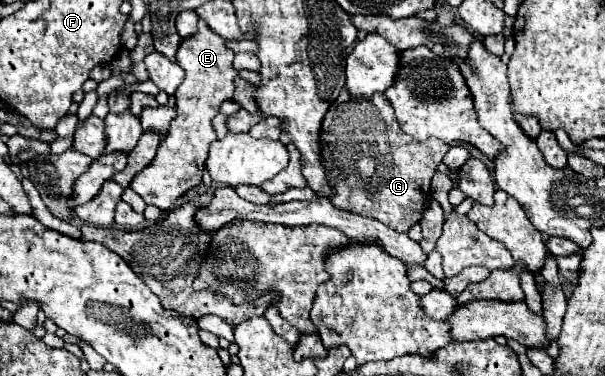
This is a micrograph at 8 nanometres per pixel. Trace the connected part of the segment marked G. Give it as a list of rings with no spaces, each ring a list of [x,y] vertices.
[[[344,91],[326,113],[322,125],[324,165],[336,189],[330,201],[340,209],[374,217],[390,229],[406,233],[422,221],[432,175],[448,149],[450,145],[436,137],[418,141],[406,135],[384,93],[352,97]]]

